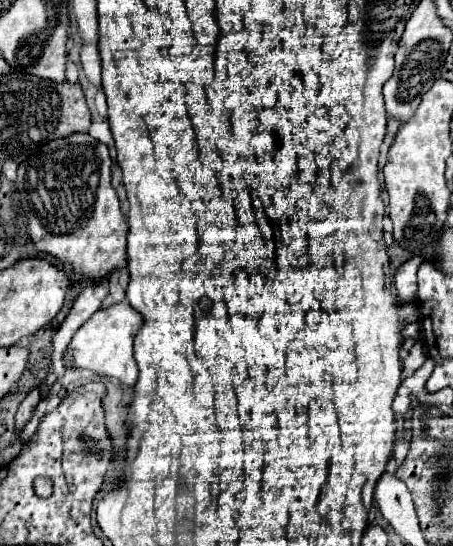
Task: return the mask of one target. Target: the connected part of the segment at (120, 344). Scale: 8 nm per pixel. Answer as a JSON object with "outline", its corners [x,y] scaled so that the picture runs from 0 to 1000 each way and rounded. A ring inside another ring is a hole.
{"outline":[[[283,551],[225,562],[221,570],[208,573],[203,584],[181,595],[150,639],[141,643],[141,668],[155,676],[199,676],[216,687],[252,690],[269,705],[291,709],[305,698],[305,672],[291,654],[291,625],[313,599],[313,577],[300,573]]]}

